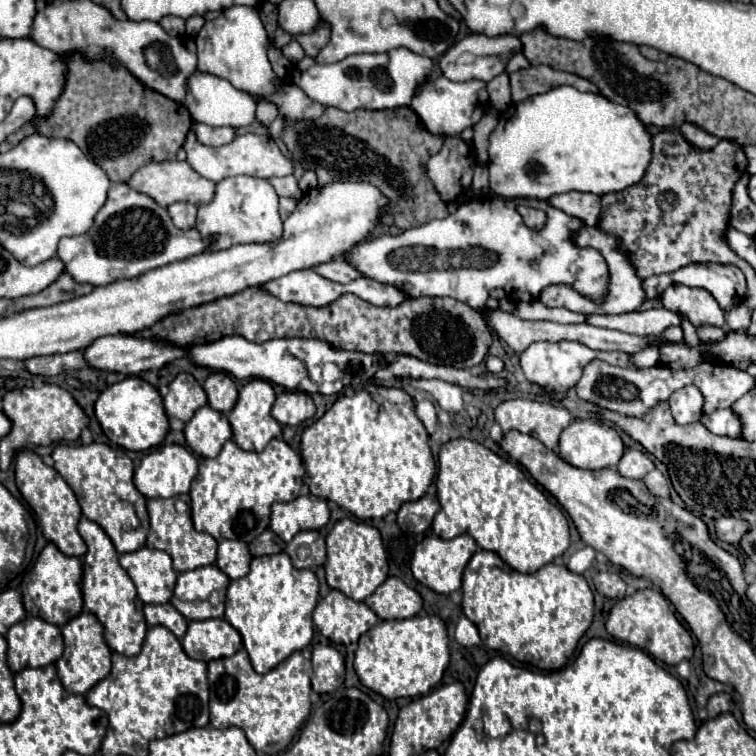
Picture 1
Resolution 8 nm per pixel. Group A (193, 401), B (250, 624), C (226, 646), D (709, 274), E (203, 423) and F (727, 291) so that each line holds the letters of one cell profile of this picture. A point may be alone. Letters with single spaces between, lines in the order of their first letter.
A
B
C
D F
E

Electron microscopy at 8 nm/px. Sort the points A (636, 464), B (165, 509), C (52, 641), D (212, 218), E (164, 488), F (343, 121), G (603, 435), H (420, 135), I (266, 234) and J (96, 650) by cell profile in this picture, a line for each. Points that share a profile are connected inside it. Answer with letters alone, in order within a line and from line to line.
A
B
C
D I
E
F H
G
J

